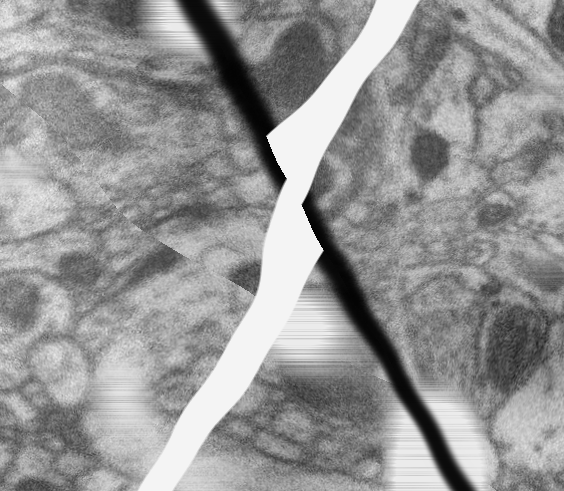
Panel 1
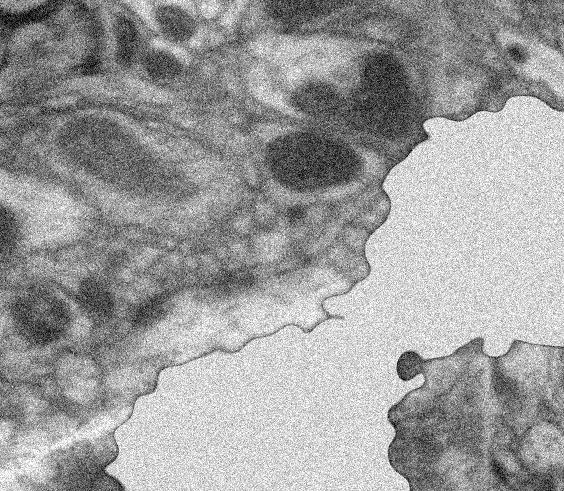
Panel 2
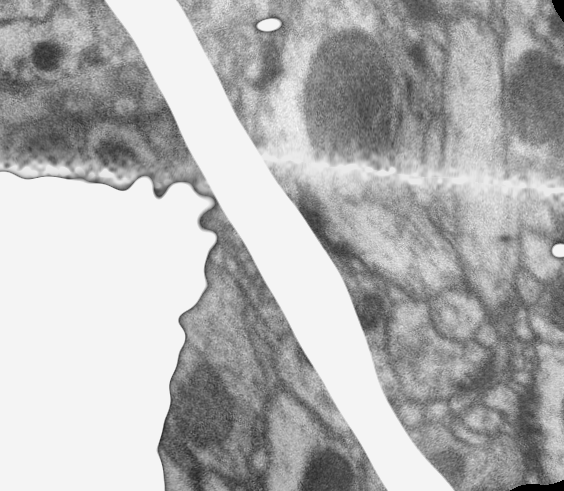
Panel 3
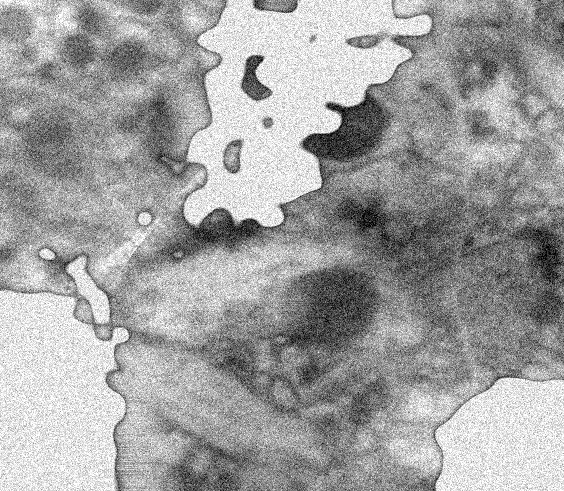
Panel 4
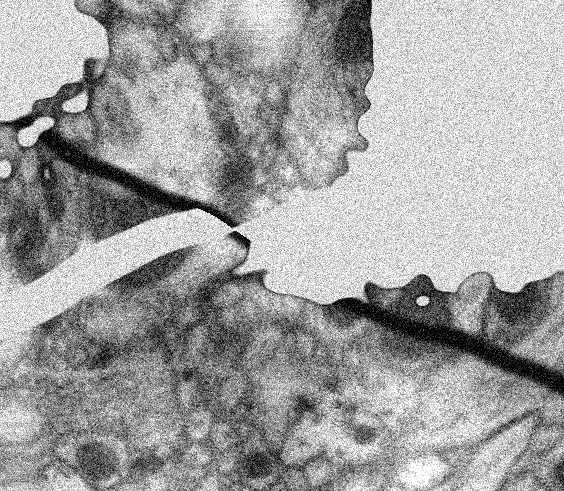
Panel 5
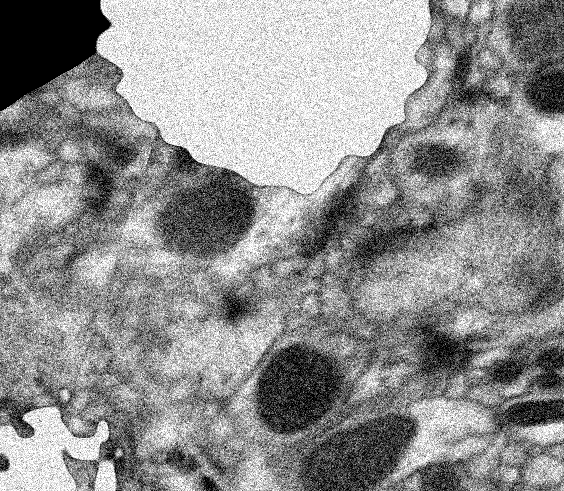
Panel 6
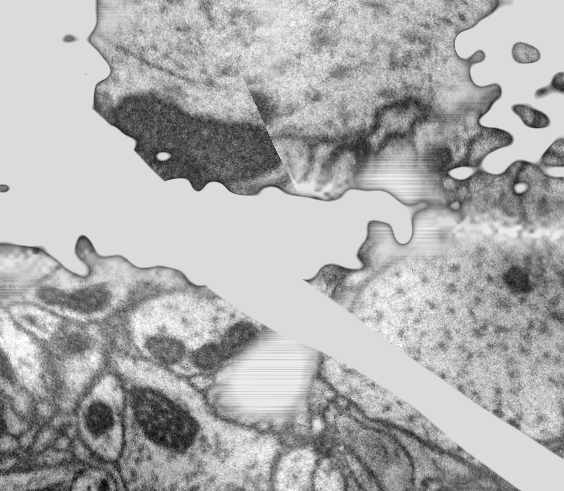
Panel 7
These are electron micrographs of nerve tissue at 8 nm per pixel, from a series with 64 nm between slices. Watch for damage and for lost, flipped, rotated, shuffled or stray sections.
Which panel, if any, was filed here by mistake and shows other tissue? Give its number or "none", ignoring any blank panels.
7

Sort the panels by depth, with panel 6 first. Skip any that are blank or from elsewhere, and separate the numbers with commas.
6, 4, 5, 3, 1, 2

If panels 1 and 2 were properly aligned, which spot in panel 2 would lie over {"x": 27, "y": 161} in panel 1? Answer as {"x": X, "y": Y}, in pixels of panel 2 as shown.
{"x": 32, "y": 163}

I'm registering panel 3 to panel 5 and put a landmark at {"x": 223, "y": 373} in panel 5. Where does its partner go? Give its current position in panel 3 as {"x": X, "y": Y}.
{"x": 233, "y": 6}

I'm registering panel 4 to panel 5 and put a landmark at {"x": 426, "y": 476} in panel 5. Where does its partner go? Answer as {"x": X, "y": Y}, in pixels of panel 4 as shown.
{"x": 525, "y": 6}

